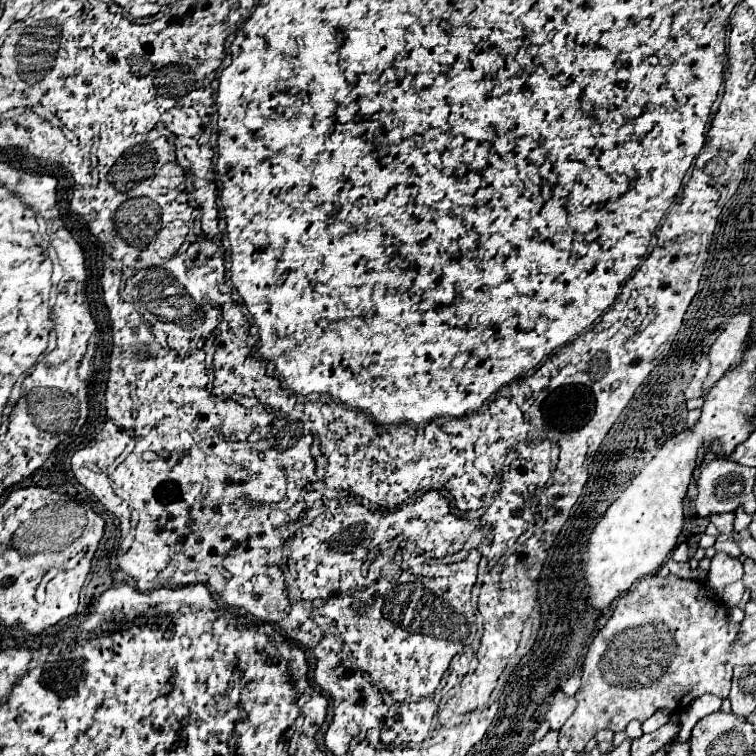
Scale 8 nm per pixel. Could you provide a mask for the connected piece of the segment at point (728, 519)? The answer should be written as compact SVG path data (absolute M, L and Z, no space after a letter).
M720 513L720 515L712 515L710 521L716 525L716 529L720 529L720 533L730 535L732 533L732 519L734 513Z

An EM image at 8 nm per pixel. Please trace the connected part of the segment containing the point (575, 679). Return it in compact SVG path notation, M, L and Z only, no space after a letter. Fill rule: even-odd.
M574 674L567 679L561 687L561 690L568 696L574 696L581 685L581 675Z

